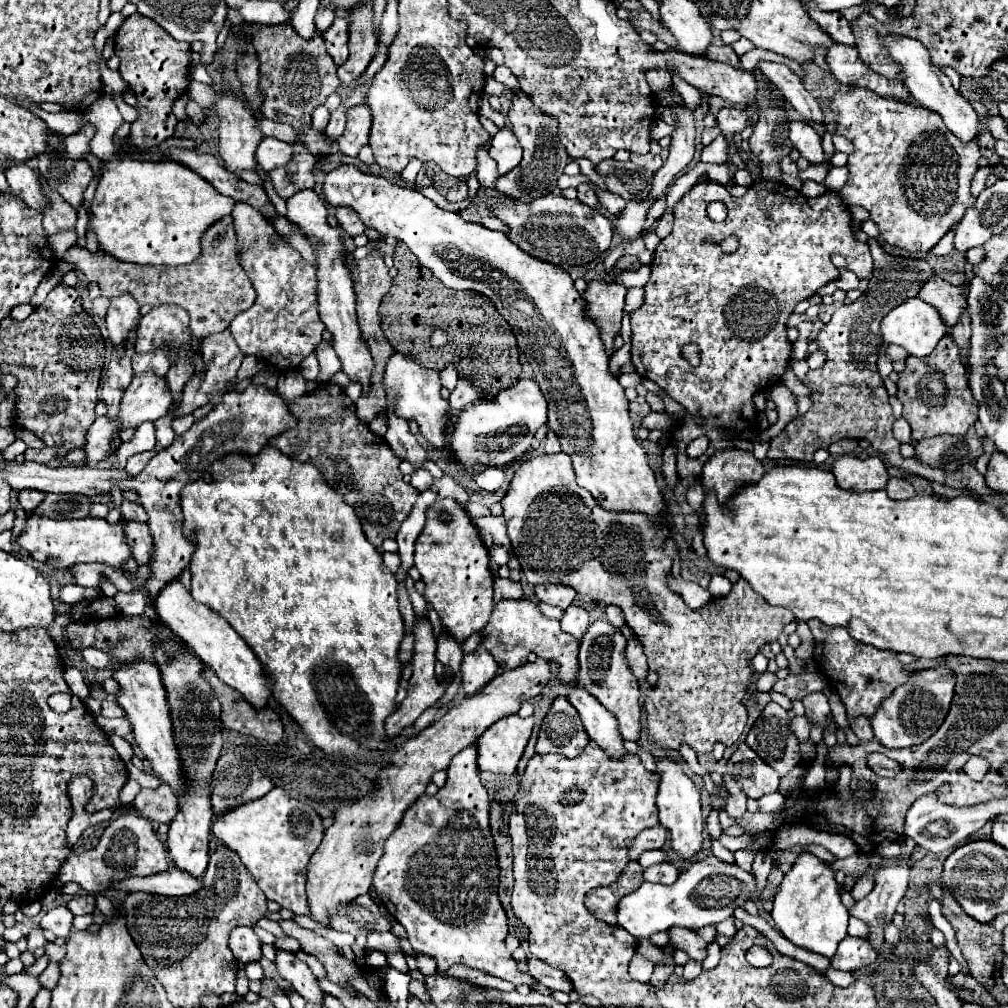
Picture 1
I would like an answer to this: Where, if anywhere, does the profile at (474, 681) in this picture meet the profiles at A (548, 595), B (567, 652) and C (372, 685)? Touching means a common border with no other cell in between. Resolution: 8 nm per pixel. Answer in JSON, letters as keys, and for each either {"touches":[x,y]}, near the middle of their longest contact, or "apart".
{"A":"apart","B":{"touches":[491,656]},"C":"apart"}

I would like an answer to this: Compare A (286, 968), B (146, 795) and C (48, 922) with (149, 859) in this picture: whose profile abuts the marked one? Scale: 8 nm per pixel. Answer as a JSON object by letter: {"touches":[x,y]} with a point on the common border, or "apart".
{"A":"apart","B":{"touches":[141,815]},"C":"apart"}

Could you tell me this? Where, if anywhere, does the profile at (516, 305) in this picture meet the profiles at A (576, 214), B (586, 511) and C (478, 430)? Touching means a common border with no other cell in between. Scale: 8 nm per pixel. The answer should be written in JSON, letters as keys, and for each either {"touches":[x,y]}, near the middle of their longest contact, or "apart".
{"A":{"touches":[532,254]},"B":{"touches":[598,498]},"C":{"touches":[543,396]}}

